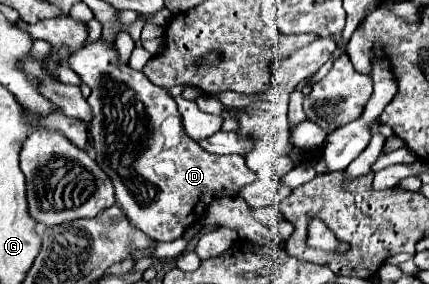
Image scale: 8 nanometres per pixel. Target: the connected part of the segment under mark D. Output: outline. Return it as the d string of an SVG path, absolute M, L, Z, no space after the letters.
M101 36L99 40L85 44L69 58L69 66L93 92L93 116L89 134L97 152L95 160L99 168L103 168L103 172L107 172L107 176L111 178L119 208L147 236L161 242L179 238L187 226L203 216L203 208L207 208L213 200L237 196L243 186L257 180L257 174L247 166L243 156L219 156L199 148L199 144L183 132L181 116L177 112L173 96L169 96L165 88L151 84L143 72L135 72L127 64L123 64L119 60L115 40L105 40Z

